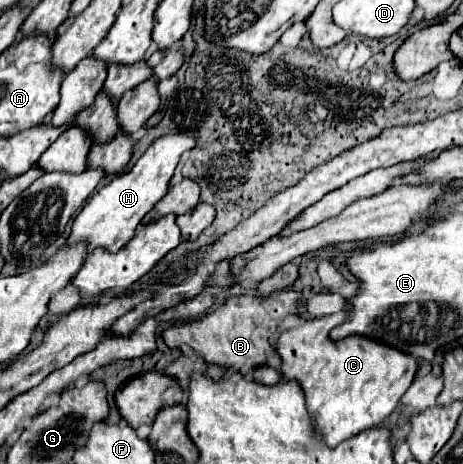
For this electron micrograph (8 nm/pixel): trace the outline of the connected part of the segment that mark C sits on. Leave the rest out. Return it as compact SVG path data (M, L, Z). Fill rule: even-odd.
M347 309L309 319L301 327L283 331L277 339L283 379L297 379L301 383L311 419L331 447L379 425L397 407L417 373L417 359L393 345L363 335L351 335L341 341L331 339L331 329L345 319Z

